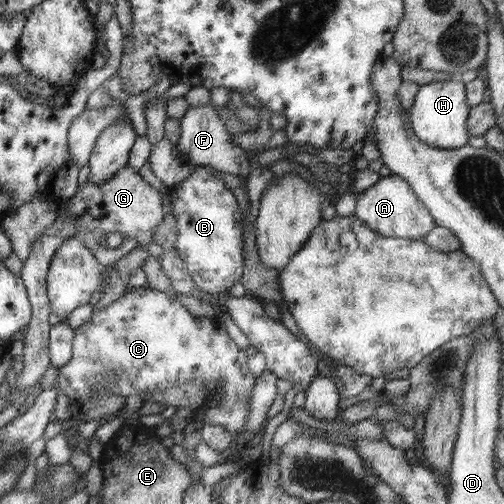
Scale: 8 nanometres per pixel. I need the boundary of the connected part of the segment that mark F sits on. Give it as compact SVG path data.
M213 104L190 107L181 118L181 132L176 144L177 154L186 164L206 165L213 169L229 172L240 177L250 172L250 161L247 160L245 150L232 142L232 133L228 132L226 124L216 113Z

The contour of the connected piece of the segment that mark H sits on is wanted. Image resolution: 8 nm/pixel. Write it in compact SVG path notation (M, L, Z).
M455 77L419 86L412 110L410 110L409 120L422 142L426 142L432 148L454 150L454 148L468 145L469 134L466 129L466 120L468 120L470 108L465 93L465 84L459 77Z

